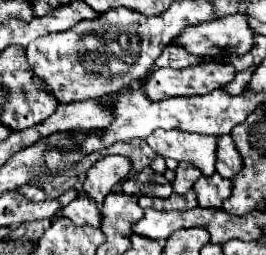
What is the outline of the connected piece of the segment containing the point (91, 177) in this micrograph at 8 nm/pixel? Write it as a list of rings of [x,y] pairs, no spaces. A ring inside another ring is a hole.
[[[104,156],[100,158],[88,172],[84,180],[84,192],[102,208],[106,194],[114,188],[114,184],[122,182],[130,172],[130,162],[124,156]]]

